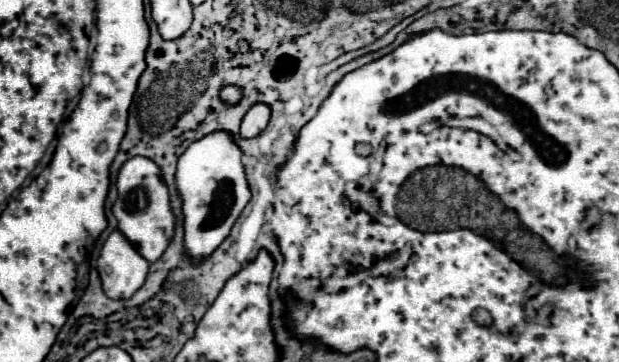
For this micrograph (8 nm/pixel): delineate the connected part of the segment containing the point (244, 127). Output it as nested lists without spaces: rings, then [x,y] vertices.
[[[255,104],[241,122],[241,136],[243,138],[257,136],[261,130],[265,130],[269,118],[271,118],[271,108],[267,104]]]

